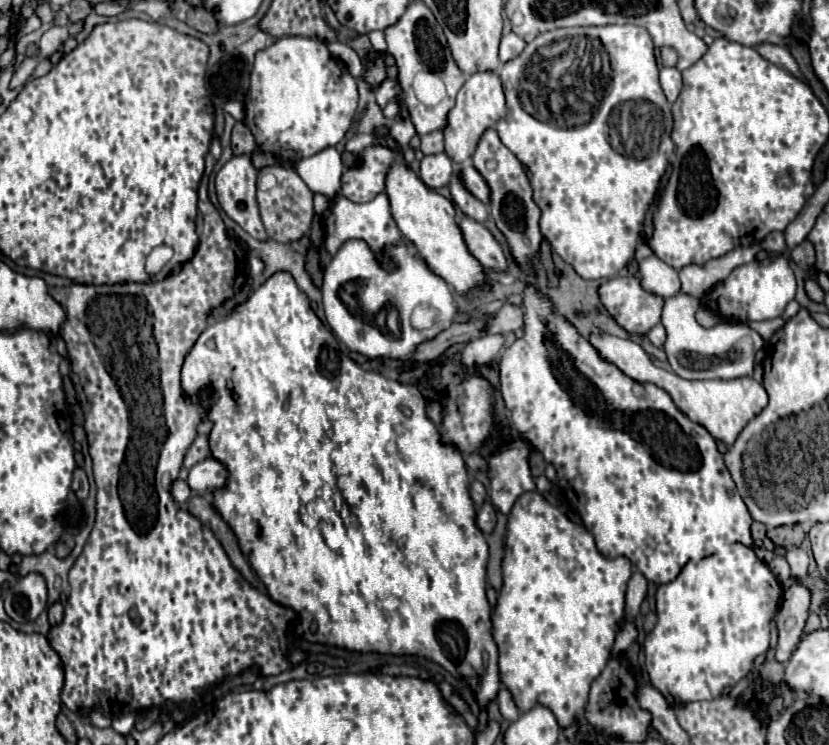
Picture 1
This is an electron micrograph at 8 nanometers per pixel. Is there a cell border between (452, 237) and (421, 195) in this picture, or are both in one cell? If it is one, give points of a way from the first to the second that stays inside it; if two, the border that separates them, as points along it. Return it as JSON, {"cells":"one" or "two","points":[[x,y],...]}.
{"cells":"one","points":[[438,215]]}

